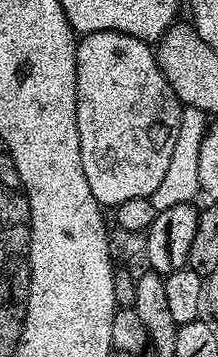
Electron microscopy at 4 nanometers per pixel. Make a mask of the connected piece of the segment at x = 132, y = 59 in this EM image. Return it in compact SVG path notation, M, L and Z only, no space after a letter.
M99 31L83 36L76 45L76 124L82 153L82 173L90 181L90 193L105 208L114 209L122 201L151 196L169 168L173 156L182 104L160 71L156 52L145 40Z

